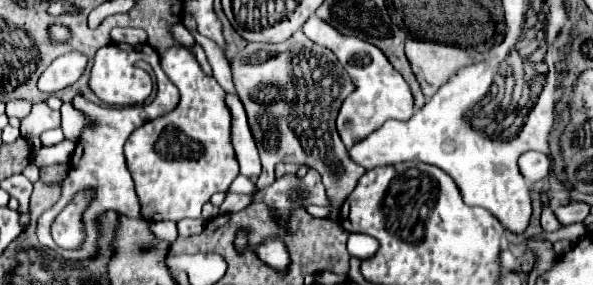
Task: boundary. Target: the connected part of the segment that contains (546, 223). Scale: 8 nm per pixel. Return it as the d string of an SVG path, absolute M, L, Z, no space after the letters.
M549 207L543 209L543 215L541 215L541 227L543 231L557 231L561 229L561 223L557 221L557 217L553 215L553 211Z

